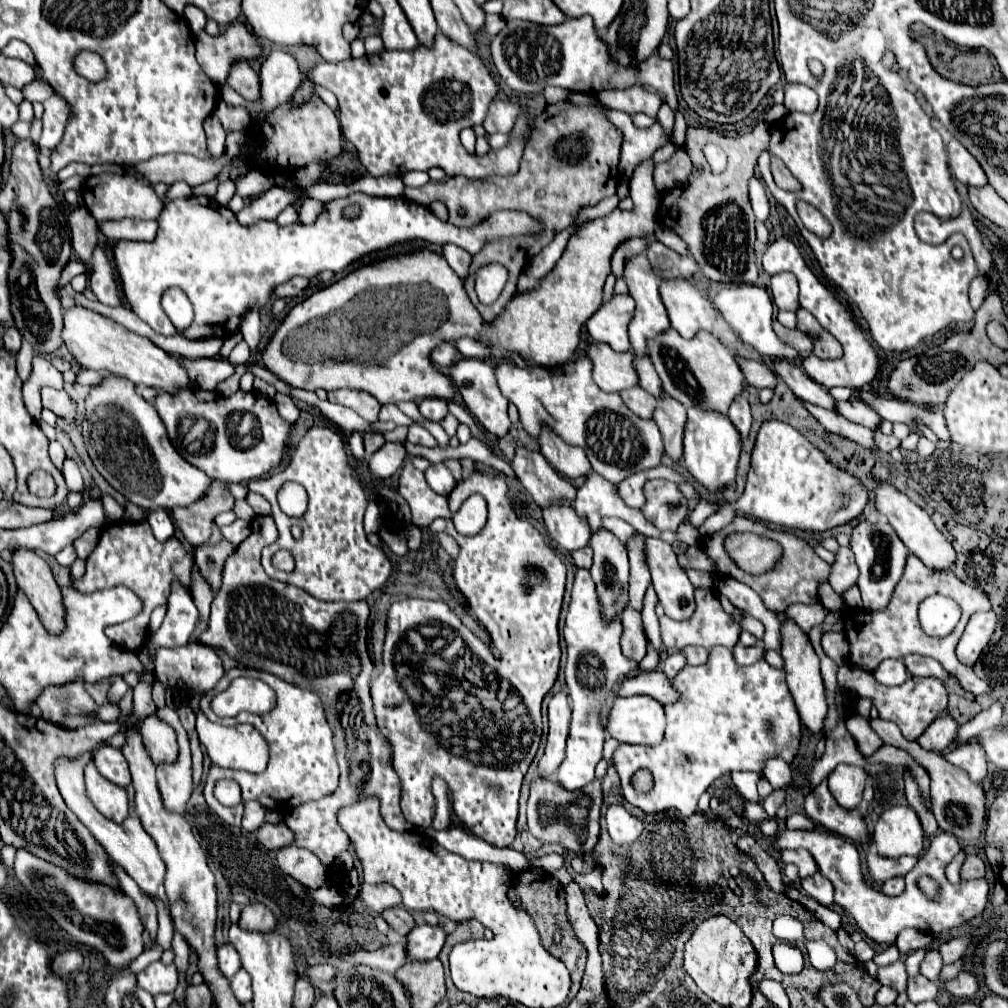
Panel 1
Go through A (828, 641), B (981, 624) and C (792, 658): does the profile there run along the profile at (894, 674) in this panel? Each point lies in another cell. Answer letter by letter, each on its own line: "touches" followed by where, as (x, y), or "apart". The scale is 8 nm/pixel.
A: apart
B: apart
C: apart

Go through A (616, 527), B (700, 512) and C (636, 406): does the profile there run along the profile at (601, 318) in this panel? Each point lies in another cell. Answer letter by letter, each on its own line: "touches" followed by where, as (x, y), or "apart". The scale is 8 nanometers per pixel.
A: apart
B: apart
C: apart

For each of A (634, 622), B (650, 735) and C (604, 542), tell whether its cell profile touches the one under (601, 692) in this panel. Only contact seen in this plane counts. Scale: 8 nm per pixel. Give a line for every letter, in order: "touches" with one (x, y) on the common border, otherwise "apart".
A: touches (620, 645)
B: touches (604, 728)
C: touches (599, 600)

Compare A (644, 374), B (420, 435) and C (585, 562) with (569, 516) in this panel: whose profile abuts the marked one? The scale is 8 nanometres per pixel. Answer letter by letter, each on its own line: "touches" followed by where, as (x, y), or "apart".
A: apart
B: apart
C: touches (579, 549)

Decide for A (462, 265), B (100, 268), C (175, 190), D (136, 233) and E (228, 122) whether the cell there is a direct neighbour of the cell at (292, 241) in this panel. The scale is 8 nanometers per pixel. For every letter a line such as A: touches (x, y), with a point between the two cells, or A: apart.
A: touches (455, 245)
B: touches (117, 281)
C: touches (178, 197)
D: touches (140, 241)
E: apart

